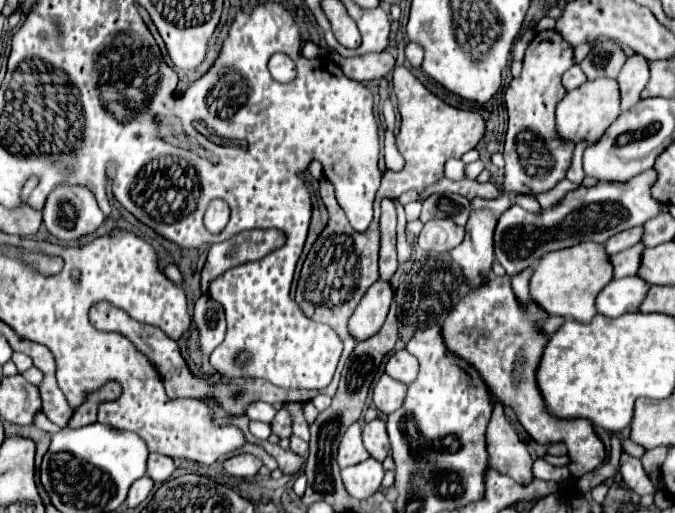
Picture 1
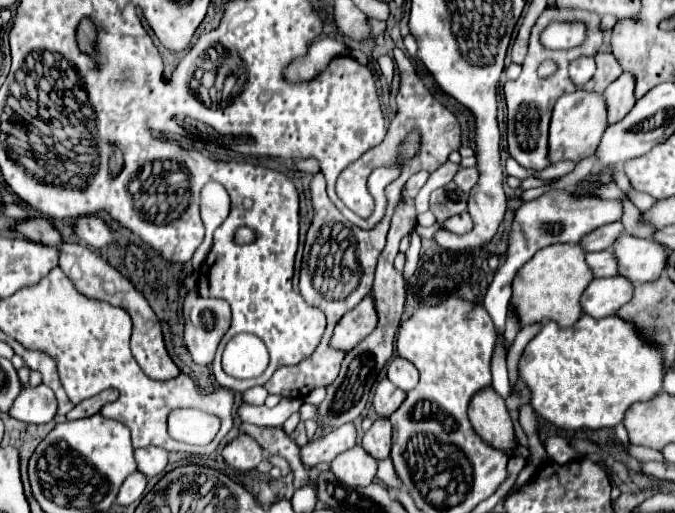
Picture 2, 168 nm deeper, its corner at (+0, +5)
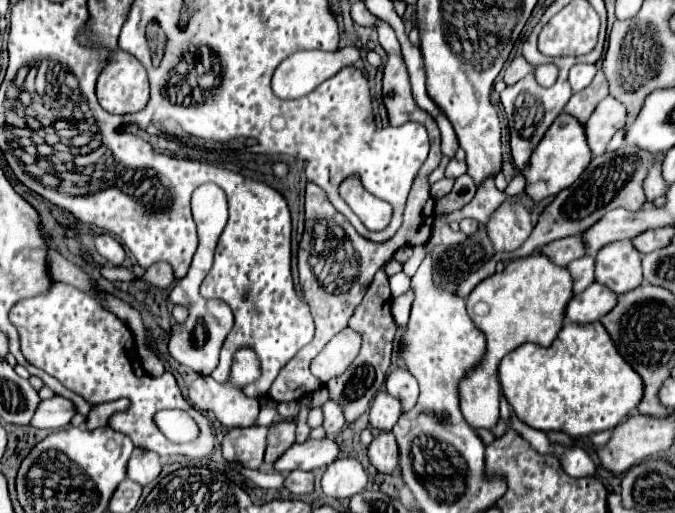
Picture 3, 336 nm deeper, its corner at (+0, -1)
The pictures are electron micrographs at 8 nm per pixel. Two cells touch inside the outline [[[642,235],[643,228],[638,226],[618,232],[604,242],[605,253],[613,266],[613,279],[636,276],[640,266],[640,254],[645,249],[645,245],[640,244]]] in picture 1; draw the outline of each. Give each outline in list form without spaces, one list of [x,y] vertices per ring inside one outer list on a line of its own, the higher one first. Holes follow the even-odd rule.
[[[642,226],[623,230],[623,232],[618,232],[615,236],[608,238],[607,242],[604,242],[605,253],[607,255],[614,255],[621,251],[635,247],[637,243],[640,243],[642,235]]]
[[[637,243],[635,247],[618,254],[608,255],[609,262],[613,266],[613,279],[636,276],[636,271],[640,266],[640,254],[643,253],[643,249],[645,249],[645,245]]]

